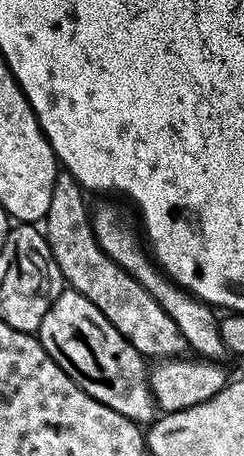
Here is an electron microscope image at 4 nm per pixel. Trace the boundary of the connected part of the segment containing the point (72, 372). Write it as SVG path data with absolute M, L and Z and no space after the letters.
M71 290L61 292L40 324L38 339L50 358L90 398L98 398L110 410L118 410L118 414L141 426L151 425L157 419L158 409L148 384L150 368L145 357L82 294Z

